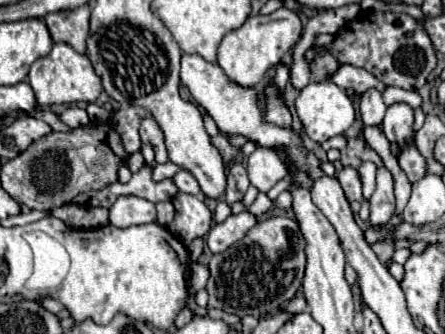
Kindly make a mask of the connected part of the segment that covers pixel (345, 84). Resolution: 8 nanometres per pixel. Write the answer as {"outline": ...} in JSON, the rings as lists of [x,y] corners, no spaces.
{"outline":[[[340,66],[338,72],[330,78],[334,84],[338,84],[342,90],[352,88],[356,94],[364,94],[370,88],[376,88],[380,92],[384,92],[384,82],[380,82],[378,78],[372,78],[372,74],[368,74],[366,70],[360,70],[356,66]]]}

